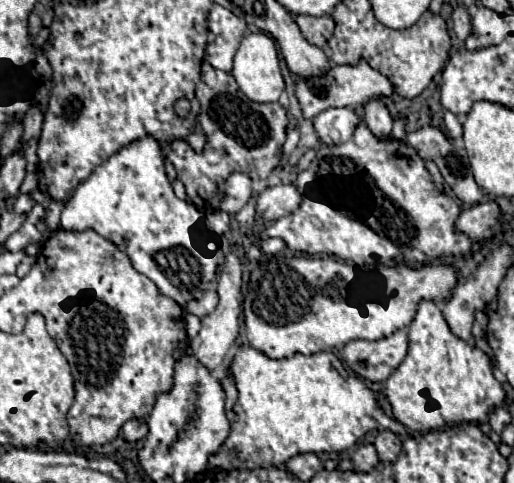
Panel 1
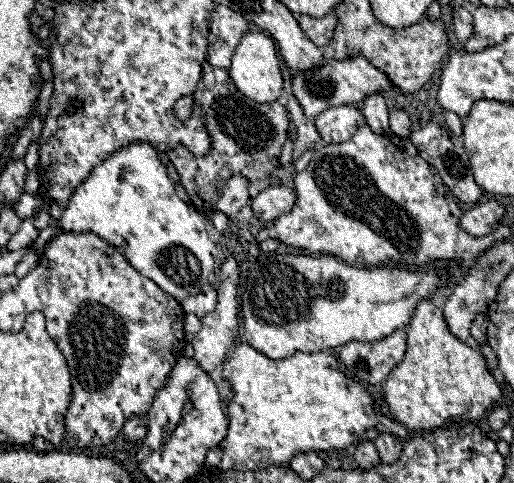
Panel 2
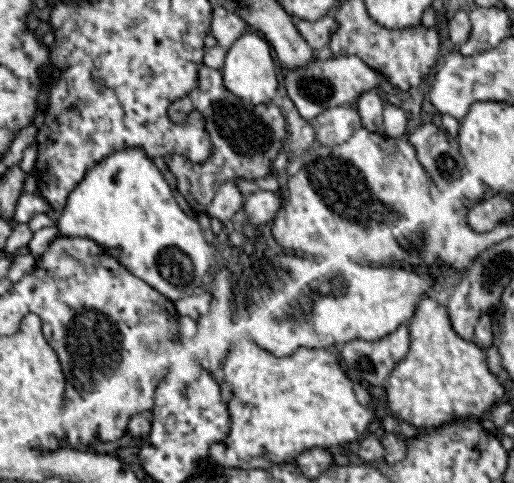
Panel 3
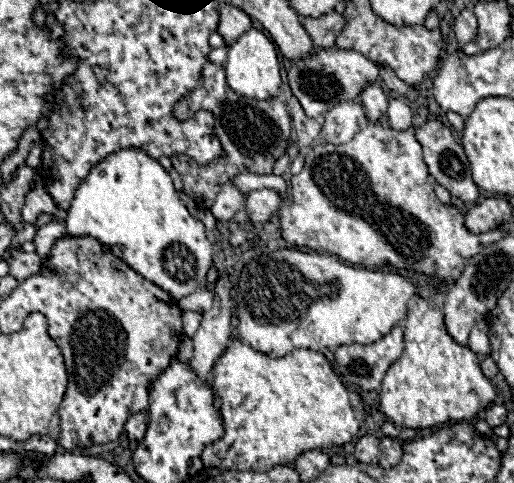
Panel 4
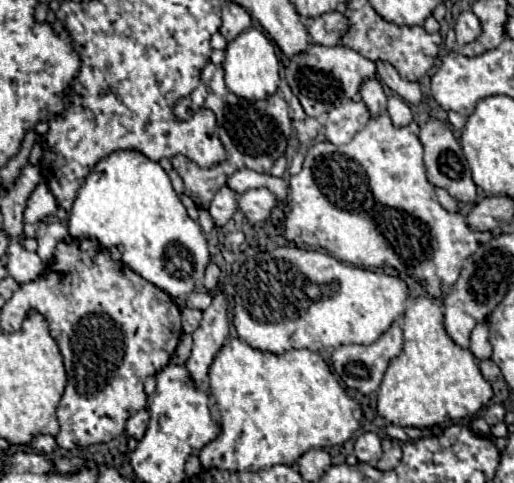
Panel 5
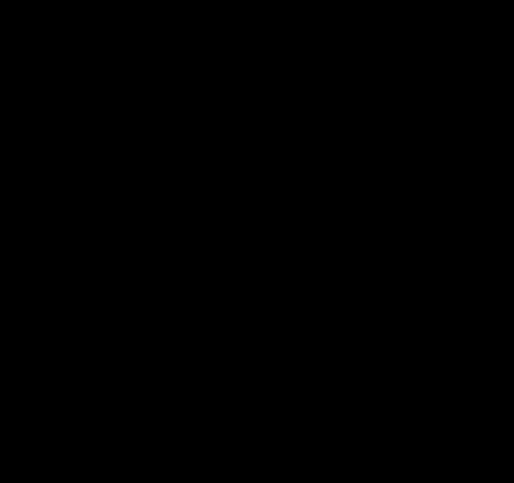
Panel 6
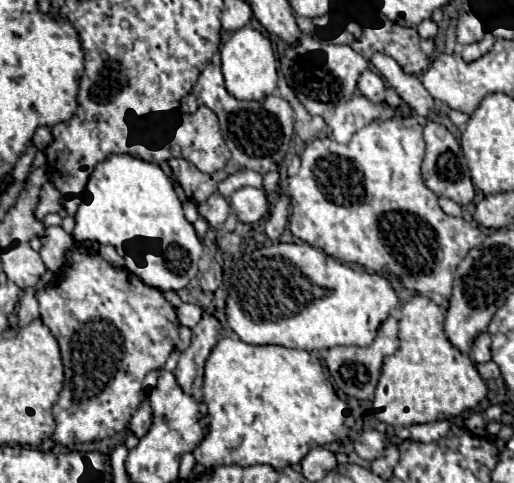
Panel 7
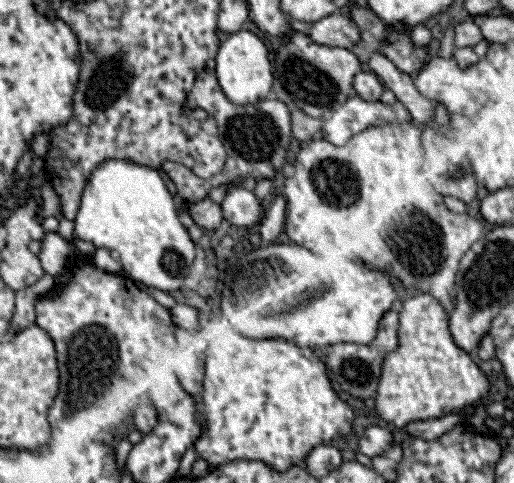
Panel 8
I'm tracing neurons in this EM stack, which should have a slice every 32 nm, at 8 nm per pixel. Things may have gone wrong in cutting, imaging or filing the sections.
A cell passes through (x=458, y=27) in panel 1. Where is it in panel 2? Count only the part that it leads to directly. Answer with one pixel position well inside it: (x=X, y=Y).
(x=463, y=19)

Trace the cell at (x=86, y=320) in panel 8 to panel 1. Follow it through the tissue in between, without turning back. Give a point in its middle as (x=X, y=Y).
(x=122, y=338)

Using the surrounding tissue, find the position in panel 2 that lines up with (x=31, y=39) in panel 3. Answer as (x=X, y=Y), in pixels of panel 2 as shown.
(x=36, y=37)

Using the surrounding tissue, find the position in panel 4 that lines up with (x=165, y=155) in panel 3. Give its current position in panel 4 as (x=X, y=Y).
(x=170, y=153)

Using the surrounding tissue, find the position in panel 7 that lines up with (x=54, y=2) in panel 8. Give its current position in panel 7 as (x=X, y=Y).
(x=58, y=0)

